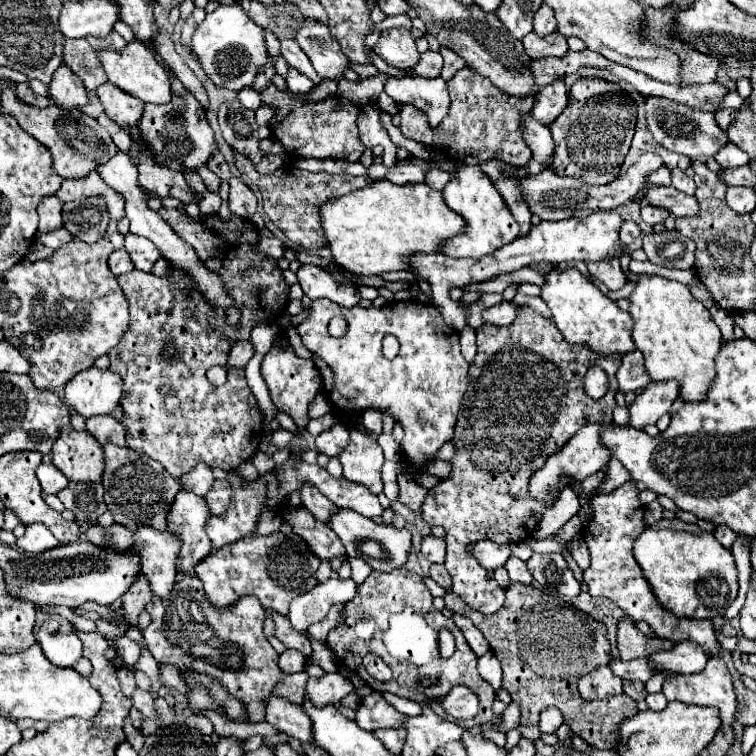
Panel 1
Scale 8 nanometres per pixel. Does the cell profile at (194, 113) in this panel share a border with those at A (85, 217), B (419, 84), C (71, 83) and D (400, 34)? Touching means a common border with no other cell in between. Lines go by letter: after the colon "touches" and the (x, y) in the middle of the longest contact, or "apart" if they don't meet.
A: apart
B: apart
C: apart
D: apart

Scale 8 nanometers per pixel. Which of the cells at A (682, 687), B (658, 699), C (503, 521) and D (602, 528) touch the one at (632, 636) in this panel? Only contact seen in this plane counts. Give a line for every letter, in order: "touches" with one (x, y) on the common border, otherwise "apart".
A: apart
B: apart
C: apart
D: touches (665, 639)

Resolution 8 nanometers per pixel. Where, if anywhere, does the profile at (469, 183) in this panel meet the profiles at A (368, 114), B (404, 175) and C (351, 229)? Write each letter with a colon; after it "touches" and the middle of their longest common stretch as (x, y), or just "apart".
A: apart
B: apart
C: touches (454, 212)

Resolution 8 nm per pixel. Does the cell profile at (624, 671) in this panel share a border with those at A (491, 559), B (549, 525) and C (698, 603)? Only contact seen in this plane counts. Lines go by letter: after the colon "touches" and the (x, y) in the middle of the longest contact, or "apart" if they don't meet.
A: apart
B: apart
C: apart

